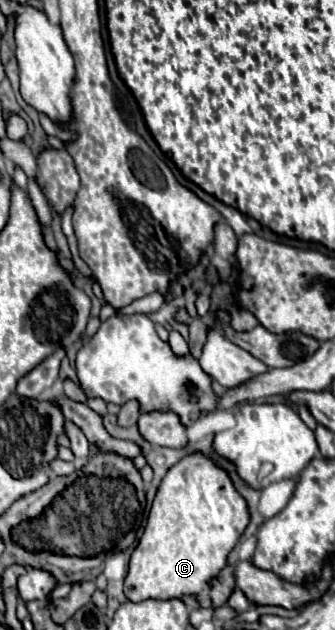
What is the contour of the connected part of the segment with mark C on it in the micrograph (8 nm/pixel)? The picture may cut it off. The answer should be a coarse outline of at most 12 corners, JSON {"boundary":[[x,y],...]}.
{"boundary":[[186,456],[158,488],[126,598],[208,590],[248,526],[228,474]]}

